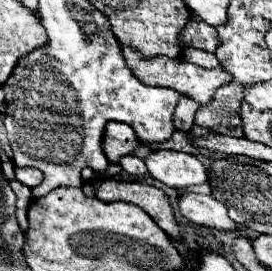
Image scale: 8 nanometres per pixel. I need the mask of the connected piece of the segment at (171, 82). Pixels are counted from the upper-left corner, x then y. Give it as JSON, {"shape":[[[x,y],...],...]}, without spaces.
{"shape":[[[123,46],[123,54],[125,60],[129,64],[129,68],[133,70],[133,74],[139,76],[139,80],[143,80],[143,84],[147,86],[167,86],[167,88],[175,88],[177,92],[183,92],[185,96],[197,100],[199,104],[207,104],[211,100],[211,96],[215,94],[215,90],[219,86],[223,86],[225,82],[229,82],[229,74],[217,66],[213,70],[195,66],[191,62],[187,62],[185,58],[169,58],[169,56],[159,56],[159,58],[143,58],[141,54],[137,54],[133,48]]]}

